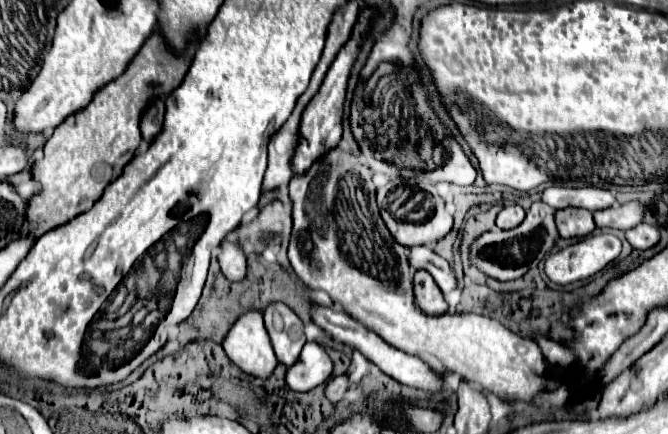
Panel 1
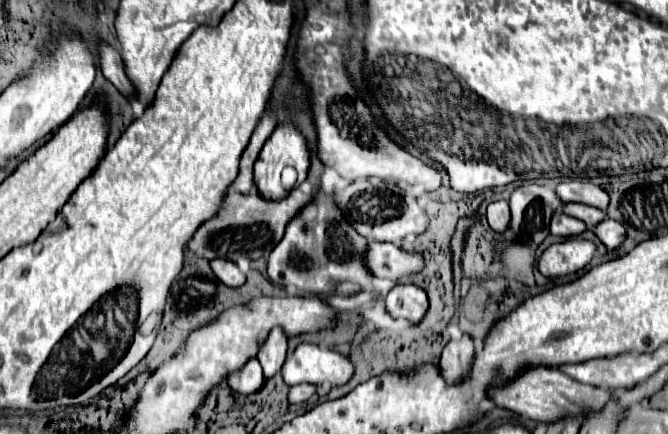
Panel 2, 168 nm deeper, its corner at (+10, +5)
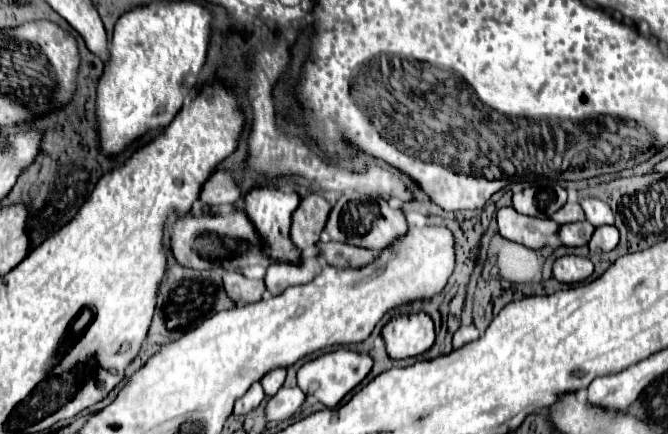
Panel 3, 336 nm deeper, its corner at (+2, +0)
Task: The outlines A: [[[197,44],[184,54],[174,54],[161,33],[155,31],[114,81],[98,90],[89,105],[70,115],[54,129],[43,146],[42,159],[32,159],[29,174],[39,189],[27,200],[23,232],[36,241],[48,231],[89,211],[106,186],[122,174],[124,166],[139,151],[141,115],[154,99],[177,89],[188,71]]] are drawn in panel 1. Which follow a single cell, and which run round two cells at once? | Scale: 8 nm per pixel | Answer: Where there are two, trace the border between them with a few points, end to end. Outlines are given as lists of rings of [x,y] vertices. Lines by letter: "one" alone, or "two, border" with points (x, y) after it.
A: one

